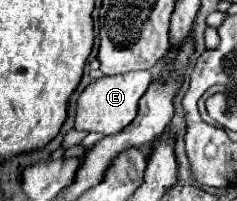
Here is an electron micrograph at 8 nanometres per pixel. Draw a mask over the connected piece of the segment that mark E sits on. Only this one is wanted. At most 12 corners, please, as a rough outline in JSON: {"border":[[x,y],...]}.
{"border":[[150,70],[102,76],[78,98],[76,130],[126,128]]}

